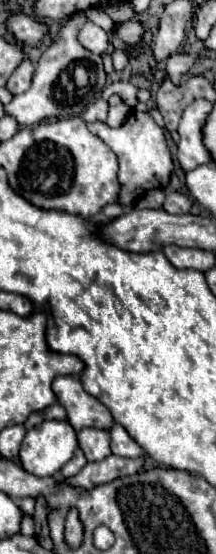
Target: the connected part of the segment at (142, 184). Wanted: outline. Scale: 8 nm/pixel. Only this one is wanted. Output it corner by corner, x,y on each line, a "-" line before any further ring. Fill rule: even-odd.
133,111
127,121
113,129
103,121
93,121
87,123
89,131
93,135
97,135
115,155
119,161
119,183
121,183
121,191
119,191
119,203
125,207
131,207
137,197
141,197
143,193
157,189
157,187
167,187
169,183
169,175
175,169
173,159
171,159
171,151
167,147
167,139
165,139
165,131
163,127
159,127
153,117
149,113
139,113

